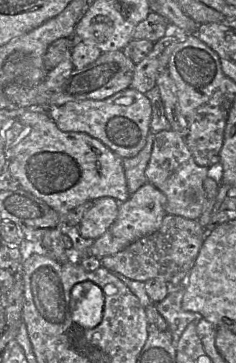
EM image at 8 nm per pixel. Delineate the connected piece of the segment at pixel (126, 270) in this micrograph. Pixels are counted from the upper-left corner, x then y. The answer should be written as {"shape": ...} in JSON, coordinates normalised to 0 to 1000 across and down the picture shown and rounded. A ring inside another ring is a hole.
{"shape":[[[708,590],[661,639],[564,667],[492,700],[432,708],[428,730],[555,771],[614,780],[636,769],[678,769],[720,782],[754,752],[788,752],[792,766],[873,650],[877,634],[835,606]]]}

